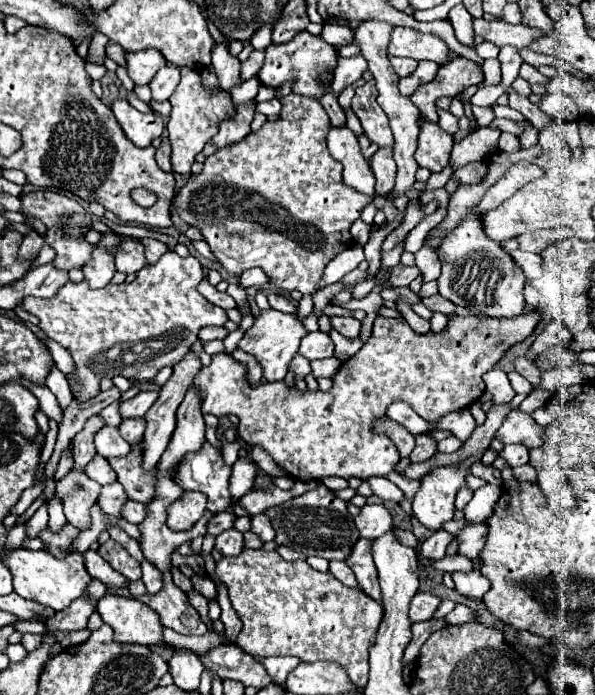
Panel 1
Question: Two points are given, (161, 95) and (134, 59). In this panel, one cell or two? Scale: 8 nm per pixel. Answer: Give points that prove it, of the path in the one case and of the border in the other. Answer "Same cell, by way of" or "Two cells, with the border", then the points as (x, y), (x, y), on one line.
Two cells, with the border (148, 84), (151, 82), (151, 79), (155, 78), (157, 71), (159, 71), (161, 67), (165, 67), (165, 65), (167, 64)

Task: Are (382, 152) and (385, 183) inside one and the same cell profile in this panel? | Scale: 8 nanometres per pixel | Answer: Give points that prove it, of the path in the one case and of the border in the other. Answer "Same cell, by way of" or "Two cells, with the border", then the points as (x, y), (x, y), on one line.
Same cell, by way of (379, 168)

